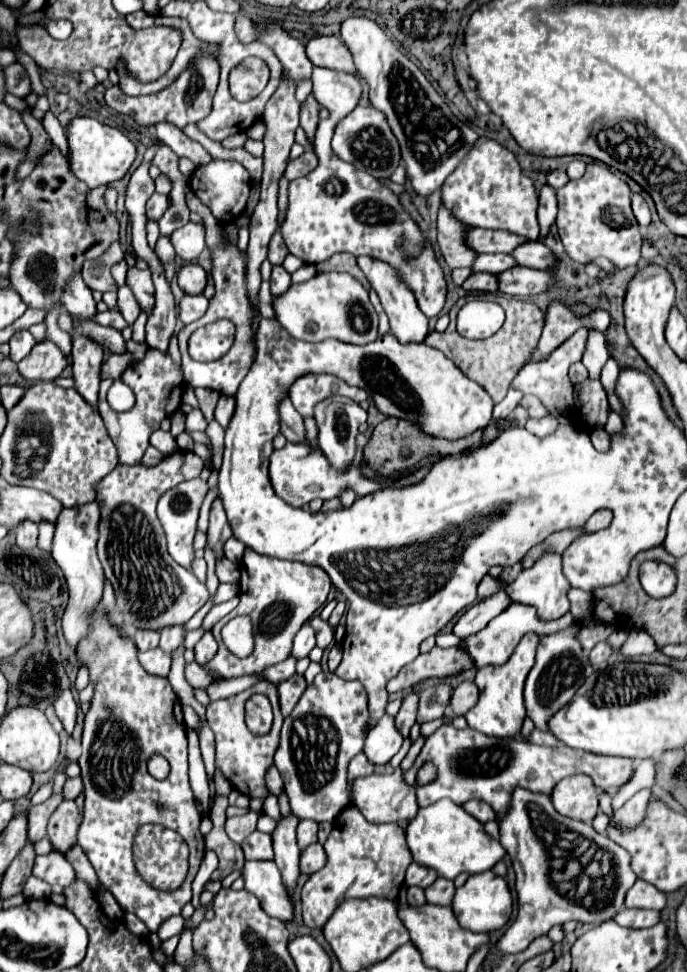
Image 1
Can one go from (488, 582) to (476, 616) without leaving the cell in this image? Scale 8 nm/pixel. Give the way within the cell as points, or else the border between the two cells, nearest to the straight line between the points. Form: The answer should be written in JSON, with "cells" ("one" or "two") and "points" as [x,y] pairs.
{"cells":"two","points":[[478,600],[489,598],[490,596],[496,594],[496,592],[499,592],[501,589]]}

